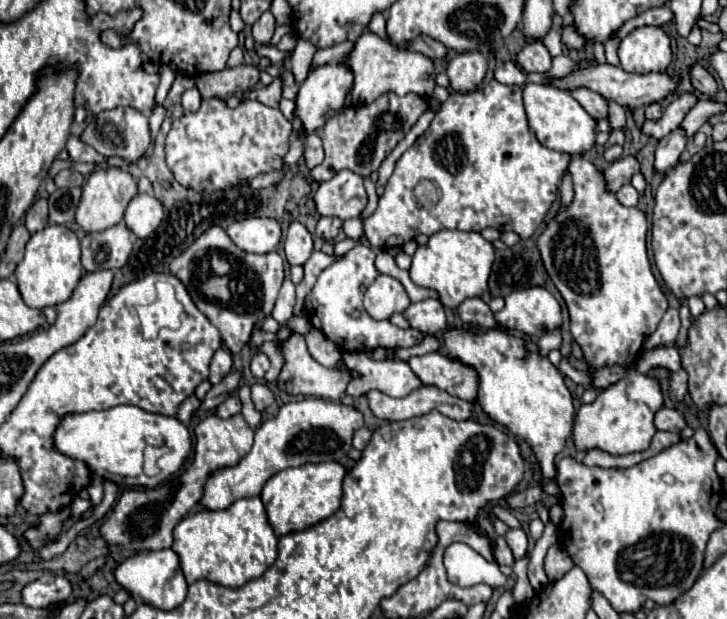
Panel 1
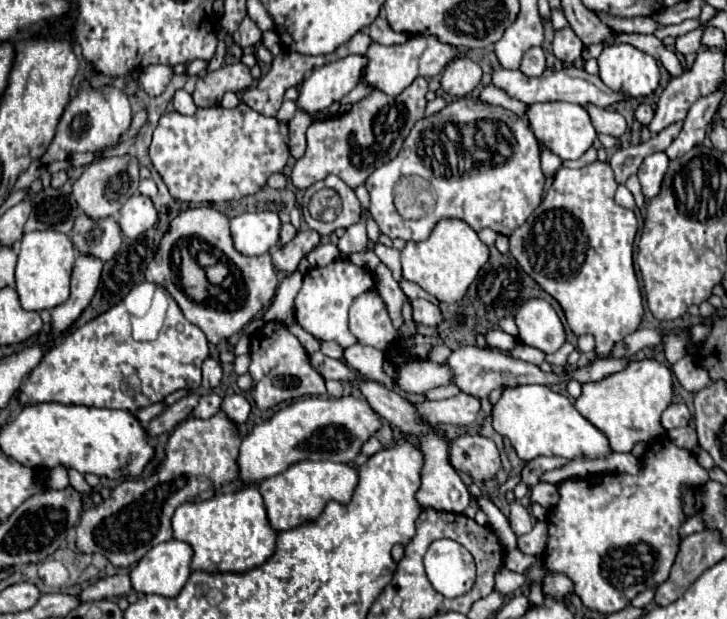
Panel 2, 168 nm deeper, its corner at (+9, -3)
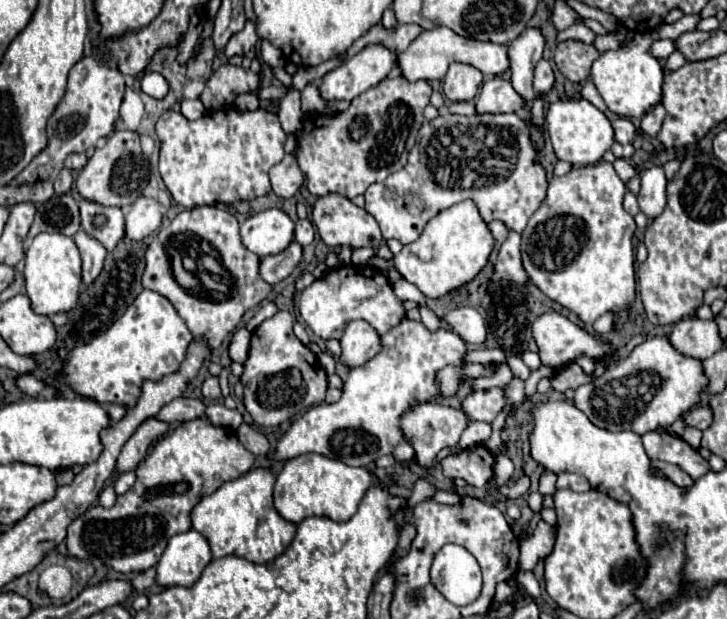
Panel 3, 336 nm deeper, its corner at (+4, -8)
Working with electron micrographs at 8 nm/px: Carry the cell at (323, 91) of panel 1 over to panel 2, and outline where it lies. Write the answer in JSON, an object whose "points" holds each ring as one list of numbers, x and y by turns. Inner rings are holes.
{"points":[[350,54,342,60,324,64,316,68,302,84,300,84,300,98,298,108,306,110,308,114,316,114,326,110,332,102,342,100,358,82,364,78,364,66,368,60,360,54]]}

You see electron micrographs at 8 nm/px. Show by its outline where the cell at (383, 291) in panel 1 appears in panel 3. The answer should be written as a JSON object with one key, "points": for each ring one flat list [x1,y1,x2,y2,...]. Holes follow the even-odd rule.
{"points":[[351,321,341,339,341,361,347,367,359,367,373,359,381,349,381,335,367,321]]}

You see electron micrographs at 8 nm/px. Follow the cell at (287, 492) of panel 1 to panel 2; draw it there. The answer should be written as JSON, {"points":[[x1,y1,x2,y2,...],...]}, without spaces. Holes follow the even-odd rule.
{"points":[[300,460,294,462,286,472,266,478,260,484,260,492,264,496,264,504,272,528,276,532,282,532,282,530,296,528,306,520,318,518,330,500,348,504,352,500,356,486,358,486,358,472,348,464,338,464,330,460,318,460,318,462]]}

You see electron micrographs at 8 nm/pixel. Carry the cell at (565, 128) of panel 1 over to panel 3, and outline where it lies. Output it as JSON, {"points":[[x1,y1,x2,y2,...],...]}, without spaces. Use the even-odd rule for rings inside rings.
{"points":[[559,99,549,105,547,109,547,133,553,143,555,155,561,161,569,161,573,167,583,167,601,161,603,153,611,149,613,145,613,127,609,119,593,107,589,101,569,101,569,99]]}

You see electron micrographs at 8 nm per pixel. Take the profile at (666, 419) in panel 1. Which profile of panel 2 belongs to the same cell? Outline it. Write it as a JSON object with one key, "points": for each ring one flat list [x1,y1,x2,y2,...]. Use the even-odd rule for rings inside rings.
{"points":[[670,404,662,414,662,424,666,430,686,426,690,424,690,420,692,420,692,414,684,404]]}

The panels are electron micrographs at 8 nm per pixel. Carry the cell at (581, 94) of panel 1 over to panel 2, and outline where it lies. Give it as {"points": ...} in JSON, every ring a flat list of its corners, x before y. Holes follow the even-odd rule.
{"points":[[584,106,594,122,594,128,600,132,600,134,610,134,610,136,616,136,620,138,624,132,626,132,626,120,624,116,620,116,618,112,612,112,612,110,606,110,606,108,598,108,598,106]]}

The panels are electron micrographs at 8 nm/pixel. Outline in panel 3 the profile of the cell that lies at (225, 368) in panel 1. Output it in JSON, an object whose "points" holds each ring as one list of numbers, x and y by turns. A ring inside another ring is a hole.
{"points":[[209,375,207,379,205,379,205,383,203,383,203,397,207,399,207,401,213,401,213,399,219,399,221,397,221,387,219,387,219,379,217,377,213,377,213,375]]}

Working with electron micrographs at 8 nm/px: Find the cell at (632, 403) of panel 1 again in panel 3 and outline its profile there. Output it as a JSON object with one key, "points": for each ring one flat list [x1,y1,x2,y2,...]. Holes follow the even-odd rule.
{"points":[[651,337,637,345,629,357,609,367,599,379,581,385,575,391,573,401,575,407,601,429,635,431,637,435,645,435,649,431,665,433,685,411,699,403,699,393,705,381,699,359,683,357,673,349,667,337]]}

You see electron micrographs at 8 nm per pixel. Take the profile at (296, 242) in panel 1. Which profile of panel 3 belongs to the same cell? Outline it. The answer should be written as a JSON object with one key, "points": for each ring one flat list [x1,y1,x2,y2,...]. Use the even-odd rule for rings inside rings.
{"points":[[297,221,295,223,295,241,301,243,301,245,309,245,313,243,313,237,315,237,315,227,311,225,311,221]]}

